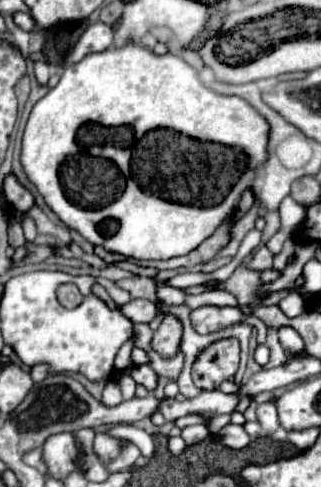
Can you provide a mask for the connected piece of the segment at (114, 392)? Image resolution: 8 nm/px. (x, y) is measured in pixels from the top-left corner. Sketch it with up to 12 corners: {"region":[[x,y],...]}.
{"region":[[108,382],[102,404],[114,408],[122,402],[118,382]]}

